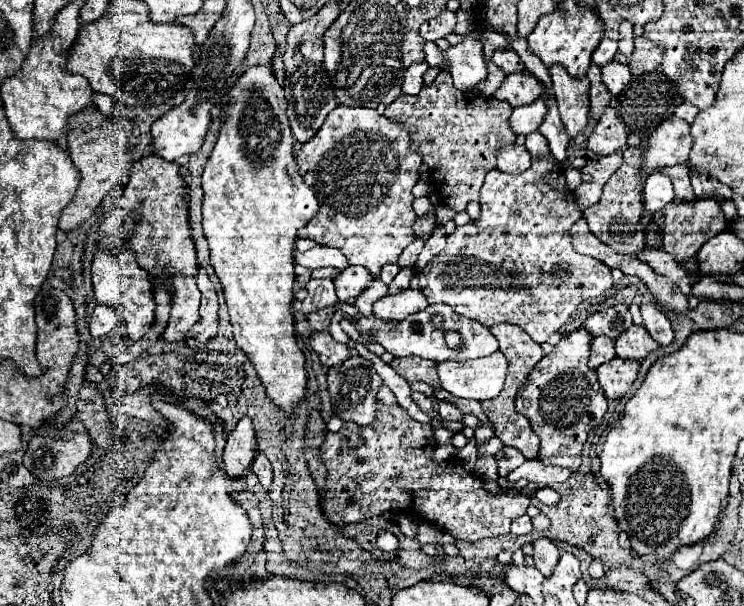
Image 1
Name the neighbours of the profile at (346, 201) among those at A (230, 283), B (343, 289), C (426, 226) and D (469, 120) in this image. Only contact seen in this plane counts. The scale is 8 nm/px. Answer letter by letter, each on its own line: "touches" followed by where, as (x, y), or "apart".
A: touches (313, 192)
B: touches (364, 267)
C: touches (413, 227)
D: touches (411, 134)

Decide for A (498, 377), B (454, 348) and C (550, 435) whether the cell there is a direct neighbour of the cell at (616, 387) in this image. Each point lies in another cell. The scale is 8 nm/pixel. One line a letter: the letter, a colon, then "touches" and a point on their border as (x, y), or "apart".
A: apart
B: apart
C: touches (600, 385)

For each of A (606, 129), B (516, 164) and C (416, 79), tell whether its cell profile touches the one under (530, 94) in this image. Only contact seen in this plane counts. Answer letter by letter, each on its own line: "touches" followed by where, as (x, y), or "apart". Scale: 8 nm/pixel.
A: apart
B: apart
C: apart

